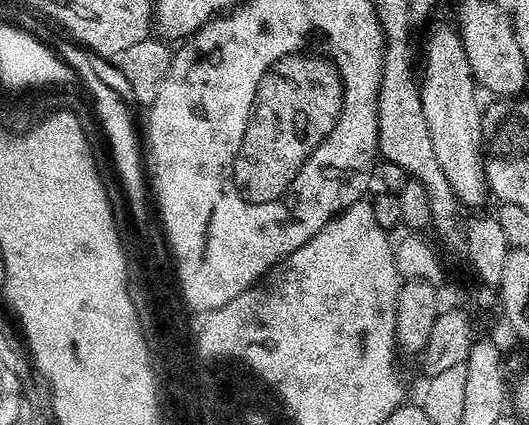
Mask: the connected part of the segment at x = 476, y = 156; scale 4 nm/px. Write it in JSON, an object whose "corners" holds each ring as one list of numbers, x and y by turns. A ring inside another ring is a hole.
{"corners":[[452,25,437,26,429,34,429,43,425,46,425,79,420,79,421,103,423,116,427,116,427,128,431,132,431,144,435,144,435,160,439,160,439,168,443,168,443,176,447,176,447,184,457,193,457,200,462,207,481,206,487,198,487,181,485,178,485,152,483,149,483,117,482,103,477,103,479,86,473,79,467,52,461,44,461,37]]}

